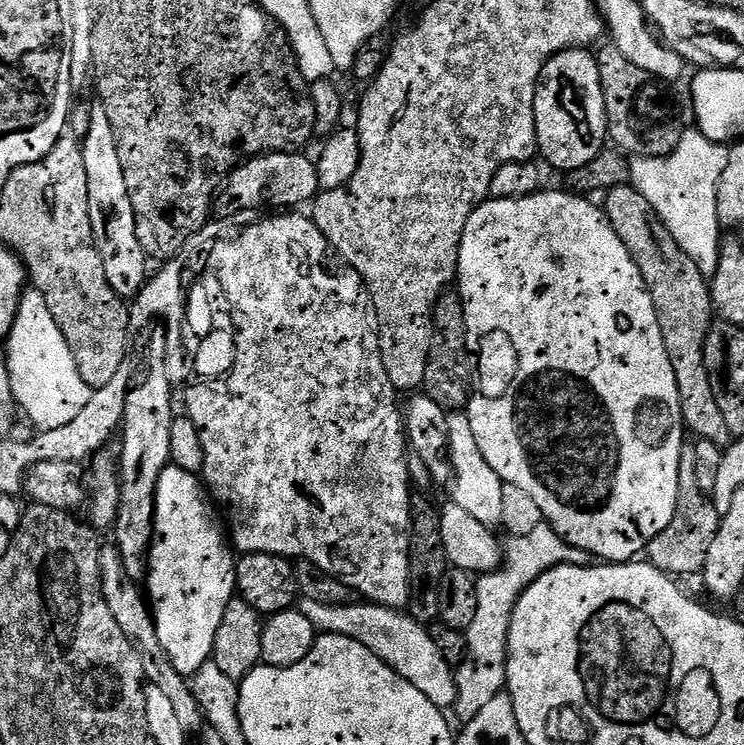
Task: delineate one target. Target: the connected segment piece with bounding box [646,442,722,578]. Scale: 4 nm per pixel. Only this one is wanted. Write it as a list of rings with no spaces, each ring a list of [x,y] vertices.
[[[685,443],[678,470],[678,506],[670,526],[649,542],[646,549],[647,563],[658,570],[667,572],[673,578],[703,573],[706,566],[706,554],[710,554],[710,544],[720,529],[721,513],[716,509],[709,493],[698,486],[698,465],[694,462],[695,443]]]

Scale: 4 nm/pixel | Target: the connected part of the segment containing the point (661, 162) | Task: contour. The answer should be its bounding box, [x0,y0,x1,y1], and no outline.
[630,130,728,277]

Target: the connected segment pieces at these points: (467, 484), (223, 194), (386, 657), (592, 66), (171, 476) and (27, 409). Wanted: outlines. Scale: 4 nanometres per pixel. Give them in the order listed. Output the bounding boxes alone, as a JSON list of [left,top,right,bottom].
[[448,411,505,529],[212,151,321,220],[298,599,456,710],[534,48,609,173],[146,466,236,678],[6,287,93,432]]

